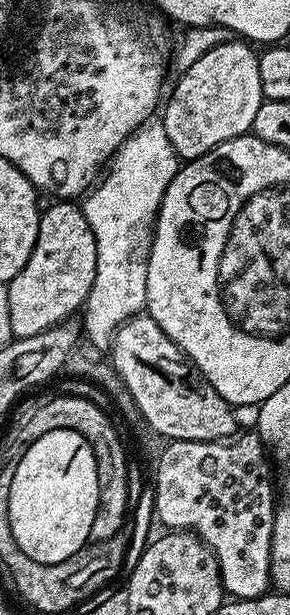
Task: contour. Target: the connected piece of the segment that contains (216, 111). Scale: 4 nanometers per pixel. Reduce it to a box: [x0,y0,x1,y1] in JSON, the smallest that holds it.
[160,38,264,161]

